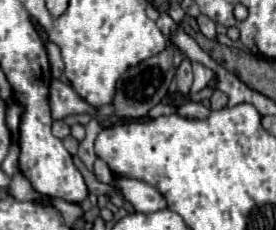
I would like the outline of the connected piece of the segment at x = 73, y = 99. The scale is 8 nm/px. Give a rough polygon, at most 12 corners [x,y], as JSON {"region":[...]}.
{"region":[[50,83],[54,120],[70,114],[94,114],[68,84]]}

